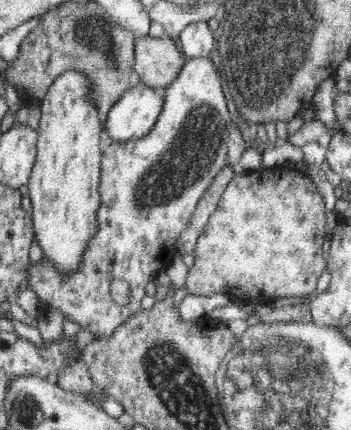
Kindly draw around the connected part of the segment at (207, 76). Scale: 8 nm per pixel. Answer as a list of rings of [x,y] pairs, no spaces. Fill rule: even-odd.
[[[192,58],[187,59],[182,71],[178,74],[178,77],[174,79],[163,91],[165,97],[165,103],[156,121],[156,126],[150,130],[150,133],[140,139],[131,139],[128,141],[118,141],[108,144],[106,148],[101,150],[101,164],[100,164],[100,182],[99,193],[101,196],[101,204],[98,209],[98,222],[99,229],[94,237],[88,241],[87,248],[83,252],[83,260],[80,261],[80,266],[74,274],[62,274],[61,270],[56,268],[56,265],[52,264],[52,261],[43,256],[42,262],[38,262],[38,266],[34,266],[30,270],[30,284],[34,288],[34,292],[39,296],[41,302],[46,302],[58,310],[62,310],[72,322],[80,322],[80,326],[92,334],[98,334],[100,338],[110,339],[110,334],[115,332],[127,318],[130,318],[131,313],[138,312],[140,310],[140,300],[144,298],[144,288],[146,284],[152,281],[157,273],[166,271],[173,256],[176,254],[177,240],[181,235],[181,232],[185,230],[186,226],[192,218],[194,208],[197,207],[197,202],[201,198],[202,194],[209,188],[210,183],[214,180],[214,177],[225,167],[226,165],[226,152],[228,152],[228,140],[232,131],[232,119],[228,113],[226,107],[226,99],[222,93],[222,85],[220,85],[220,76],[214,68],[214,64],[207,58]],[[114,280],[122,280],[128,284],[130,288],[130,298],[126,304],[118,304],[112,298],[112,282]]]

